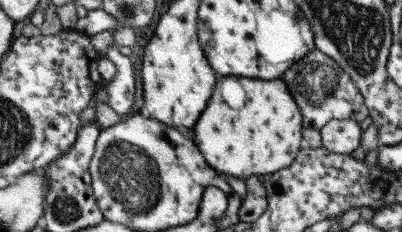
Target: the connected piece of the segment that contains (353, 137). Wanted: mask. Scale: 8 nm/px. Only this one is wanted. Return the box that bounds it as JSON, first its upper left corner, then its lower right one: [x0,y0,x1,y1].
[320,119,364,155]

